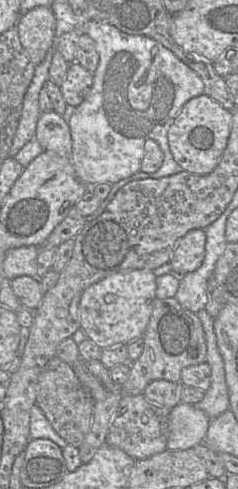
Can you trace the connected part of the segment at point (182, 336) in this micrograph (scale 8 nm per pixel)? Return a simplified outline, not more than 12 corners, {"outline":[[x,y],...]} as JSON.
{"outline":[[156,299],[124,395],[206,362],[198,315]]}

